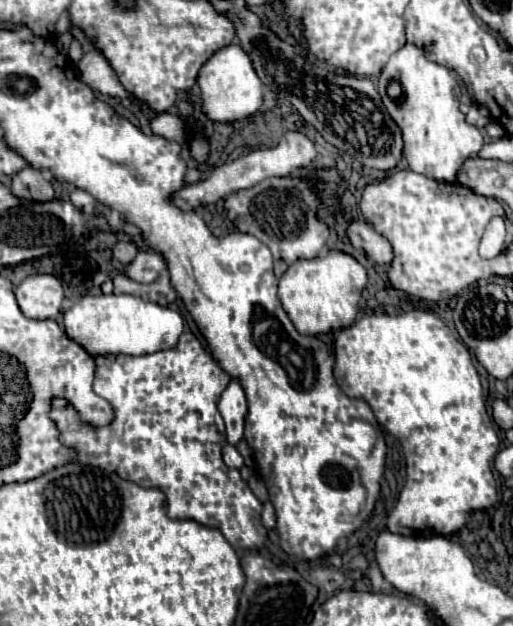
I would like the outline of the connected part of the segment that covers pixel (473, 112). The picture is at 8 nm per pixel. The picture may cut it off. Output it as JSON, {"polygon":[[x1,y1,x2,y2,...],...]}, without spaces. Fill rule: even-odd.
{"polygon":[[472,105,470,111,466,113,466,123,468,123,468,125,474,125,474,127,478,127,478,129,482,129,488,121,490,121,490,115,488,115,488,111,486,111,484,107,480,107,480,105]]}

